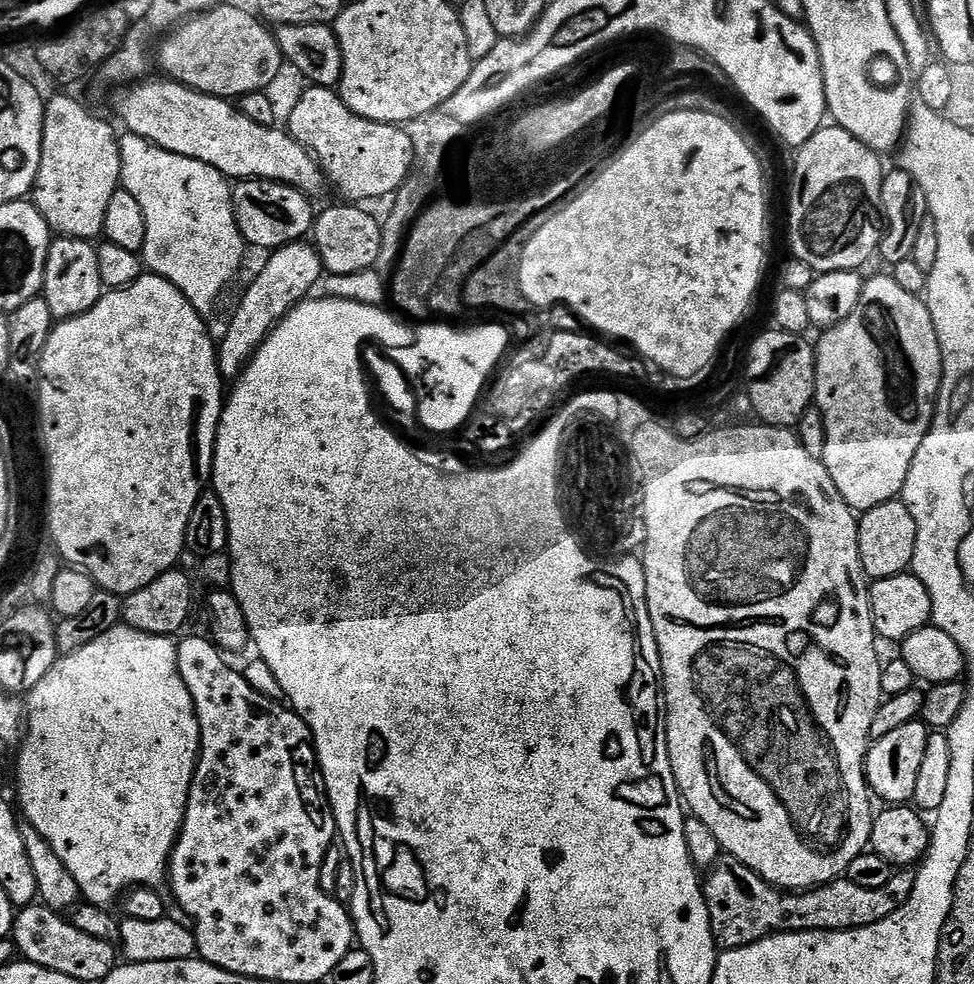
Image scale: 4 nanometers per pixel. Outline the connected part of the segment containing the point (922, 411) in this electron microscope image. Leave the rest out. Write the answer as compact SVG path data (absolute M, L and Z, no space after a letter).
M891 274L884 276L868 276L864 282L862 298L858 298L858 306L854 306L854 314L840 324L823 333L816 350L816 394L815 407L820 410L820 417L824 419L824 455L822 457L826 470L830 470L830 478L834 478L834 486L838 486L838 494L851 506L853 512L863 514L874 506L882 506L886 502L897 499L903 493L906 474L910 474L910 466L914 462L914 454L918 454L918 446L922 446L922 438L928 433L932 425L932 415L936 412L936 395L940 392L942 378L942 362L940 361L940 347L938 334L934 334L934 322L930 318L928 305L920 296L902 290L898 282L894 282Z

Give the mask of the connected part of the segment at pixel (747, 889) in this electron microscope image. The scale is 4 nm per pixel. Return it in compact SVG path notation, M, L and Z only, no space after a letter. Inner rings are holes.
M724 854L707 869L702 887L710 910L712 937L717 949L727 950L750 946L773 932L845 932L882 922L882 918L890 918L907 902L915 881L915 871L900 870L878 890L862 890L862 886L841 878L820 888L789 892L772 887L752 868Z

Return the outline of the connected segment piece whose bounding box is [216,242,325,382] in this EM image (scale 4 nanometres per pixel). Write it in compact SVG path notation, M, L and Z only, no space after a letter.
M297 242L287 244L275 249L272 256L260 268L260 273L252 280L252 285L244 292L244 297L240 300L240 305L232 312L232 321L228 324L228 329L224 332L224 337L219 337L216 349L216 361L220 367L220 375L225 381L232 382L244 371L245 366L252 361L252 355L262 346L262 342L270 333L276 329L276 323L285 316L291 308L295 308L301 300L309 299L312 296L312 288L325 275L324 264L320 261L320 256L316 253L315 247L308 242Z

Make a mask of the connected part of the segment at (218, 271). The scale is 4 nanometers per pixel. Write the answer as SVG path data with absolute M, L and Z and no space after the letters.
M125 131L120 142L120 182L123 191L129 192L142 206L146 217L146 242L142 253L142 263L153 276L166 278L201 314L209 314L216 308L220 295L232 284L232 279L244 264L246 241L236 225L236 215L232 209L232 189L229 177L222 175L214 166L198 162L198 158L186 158L170 150L162 150L152 140Z

